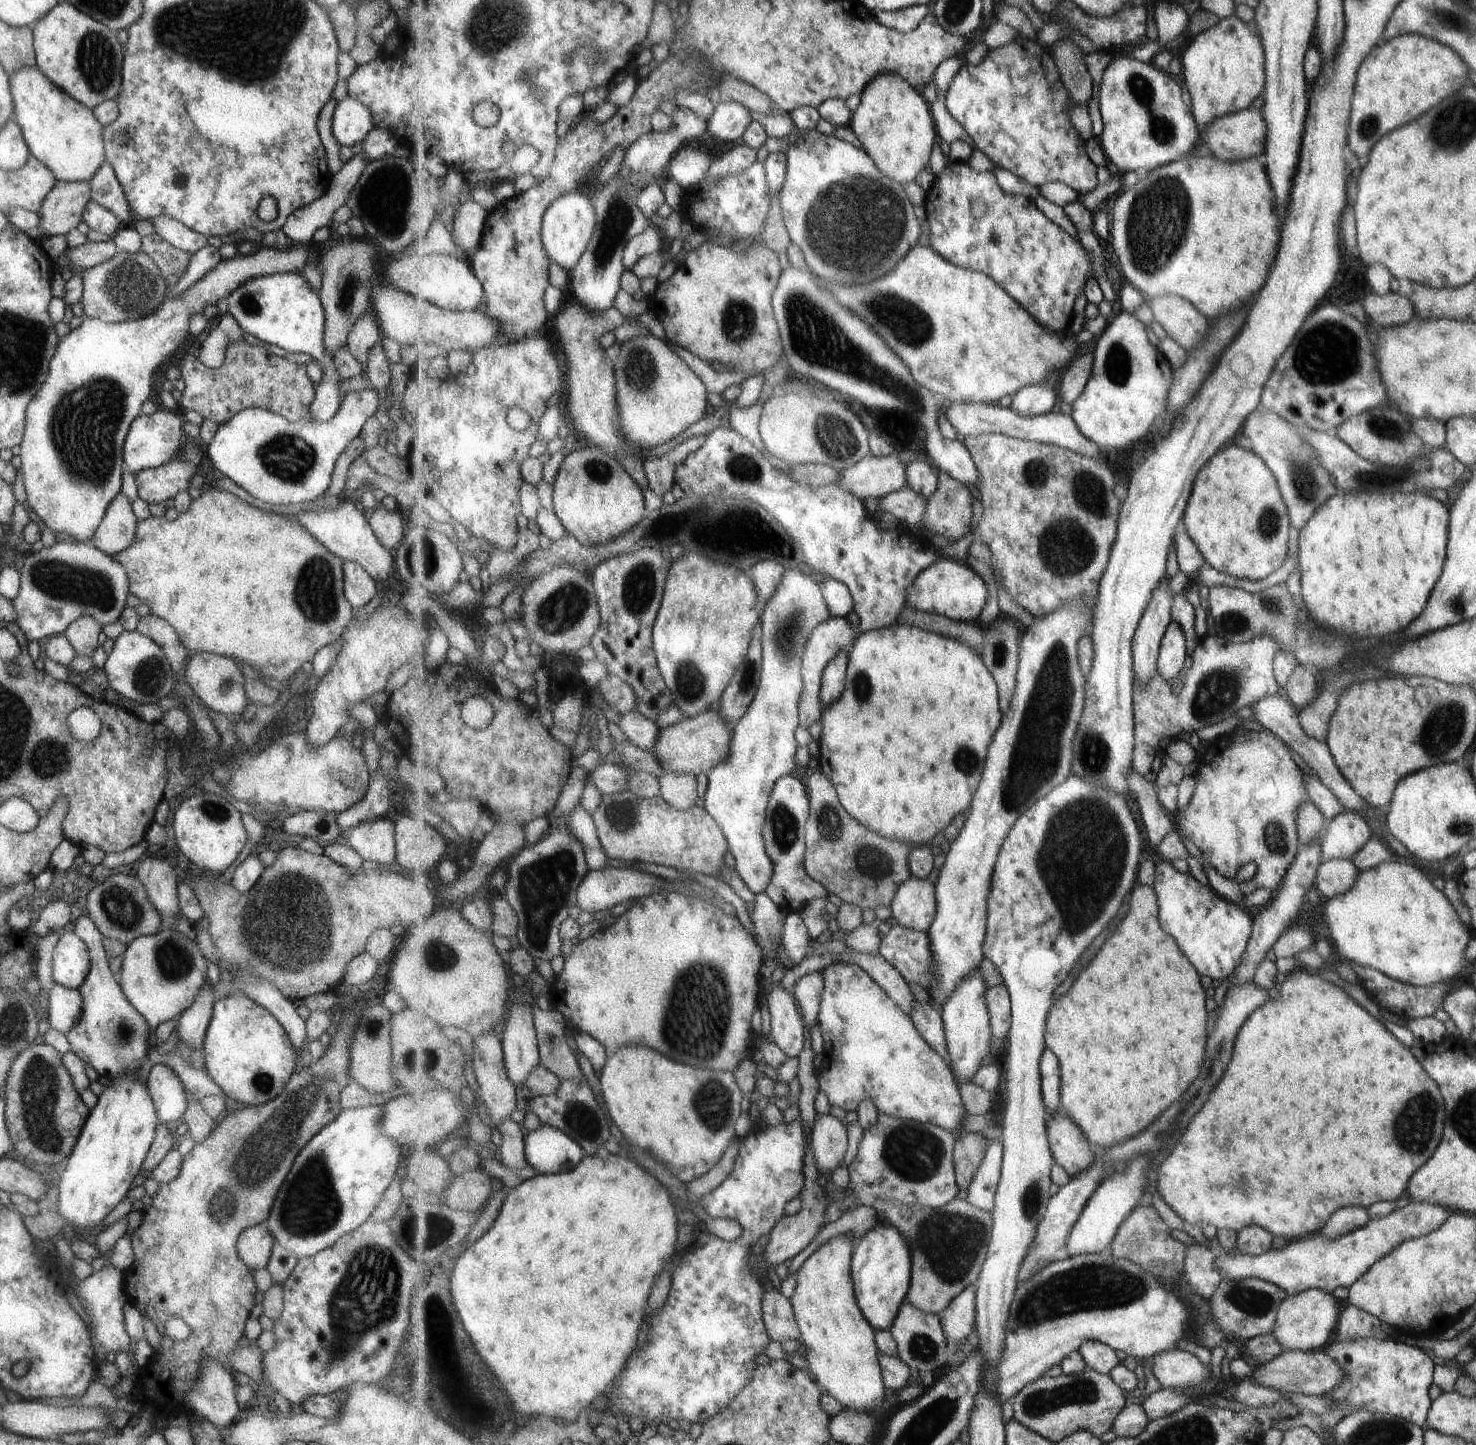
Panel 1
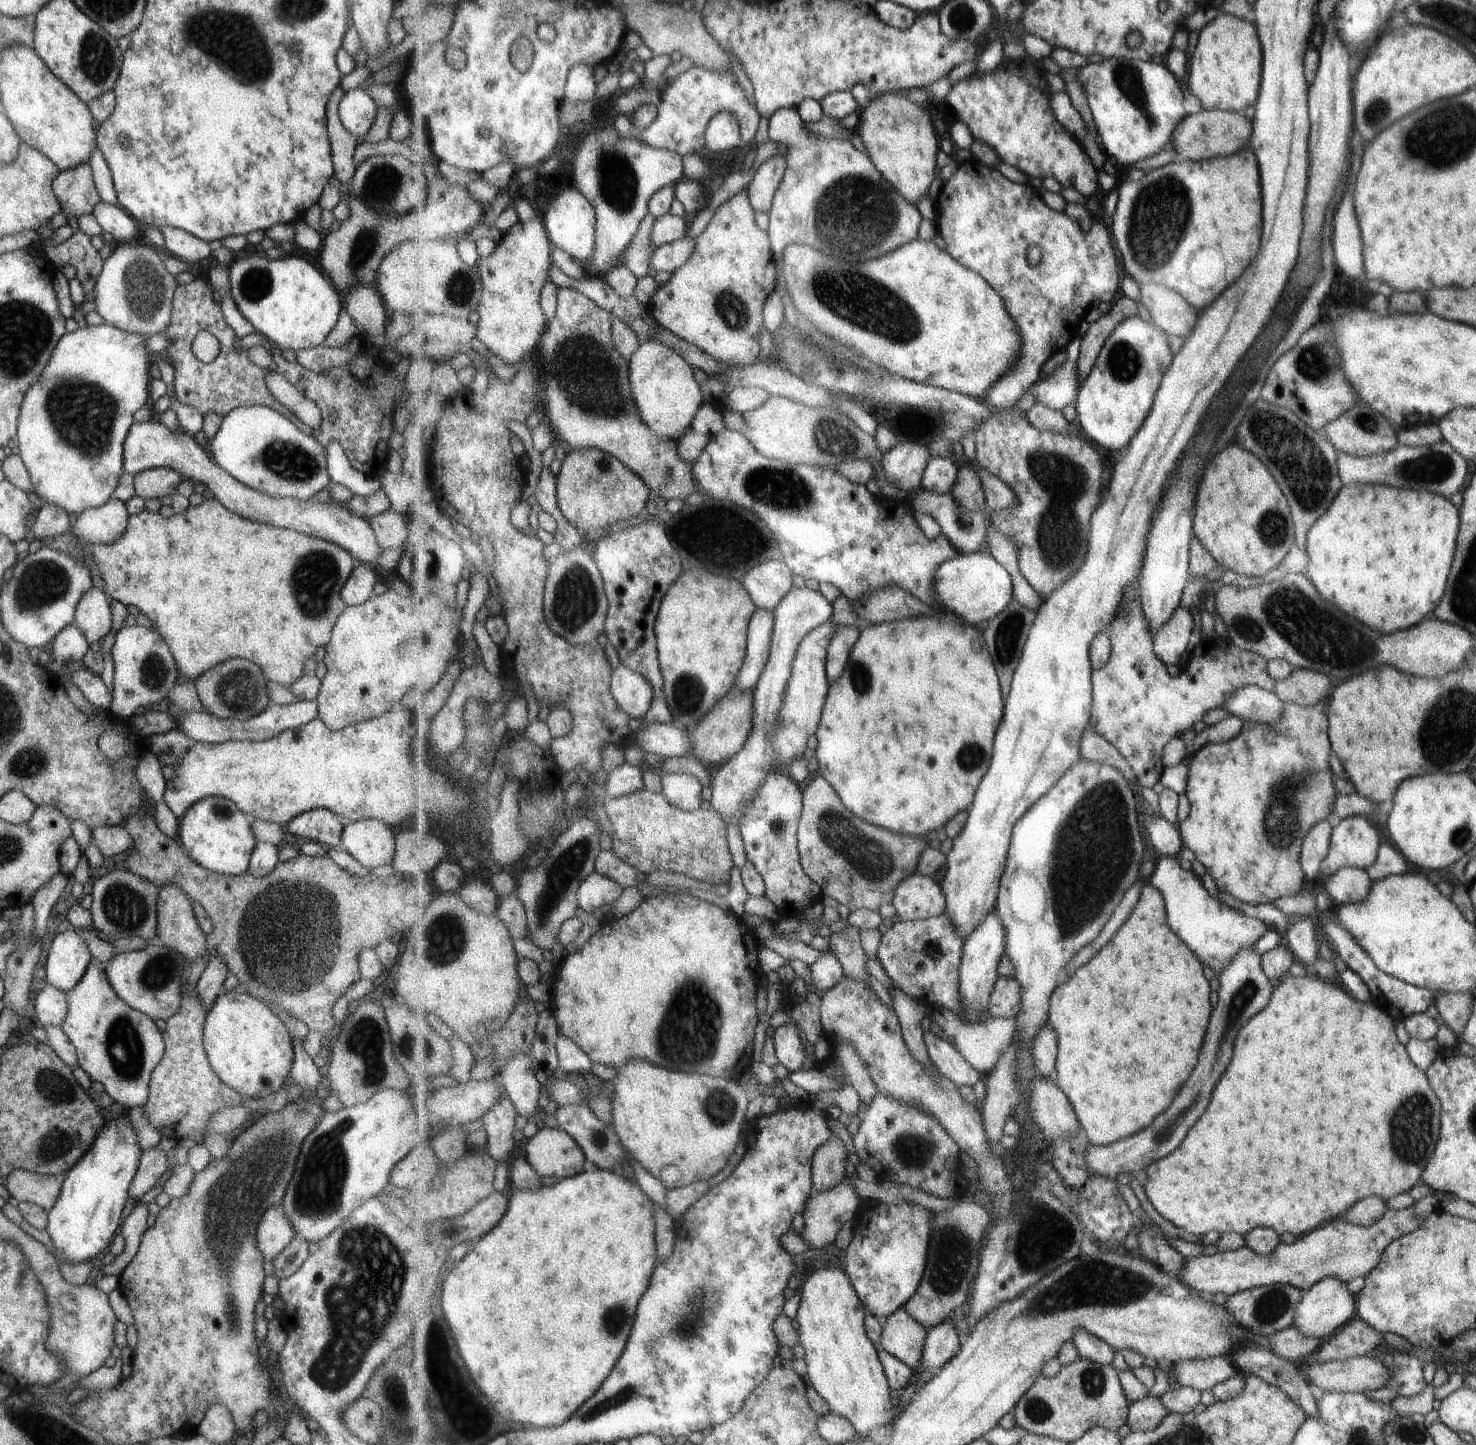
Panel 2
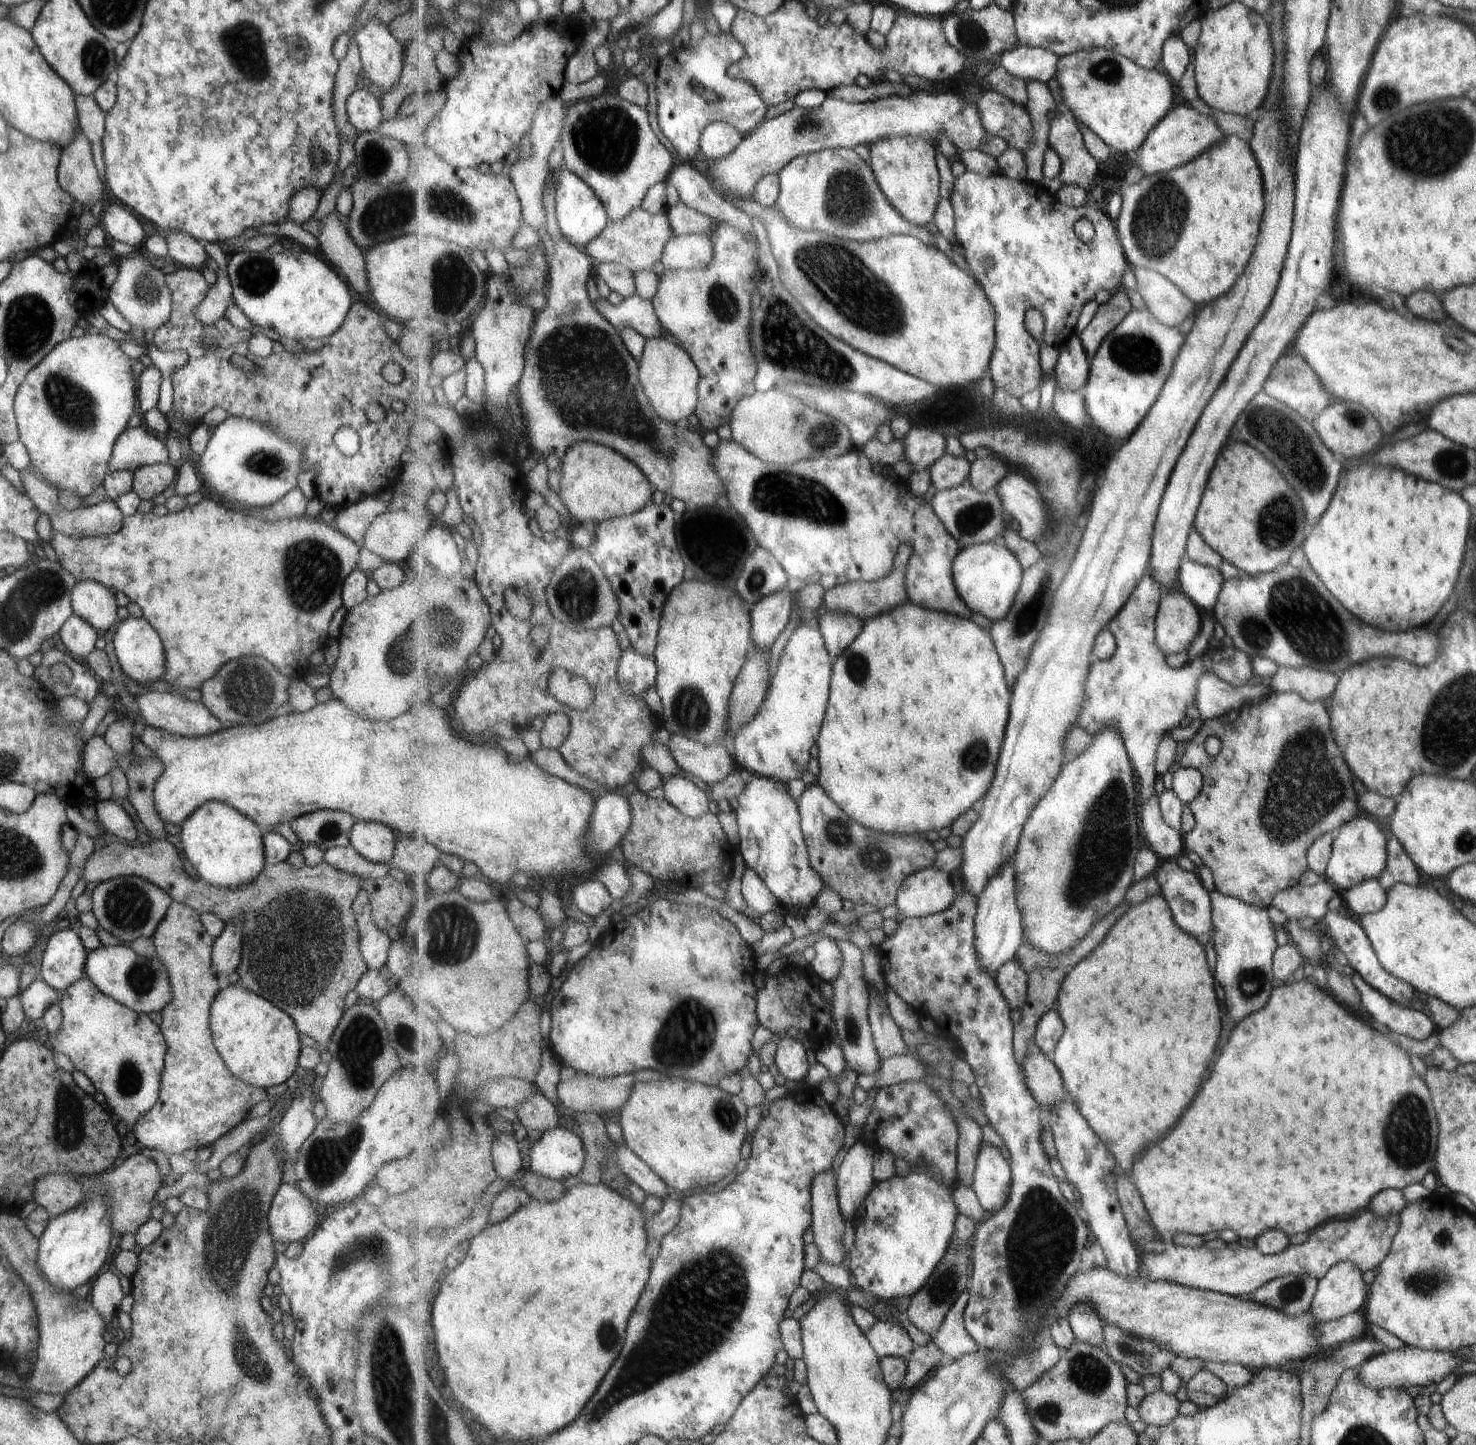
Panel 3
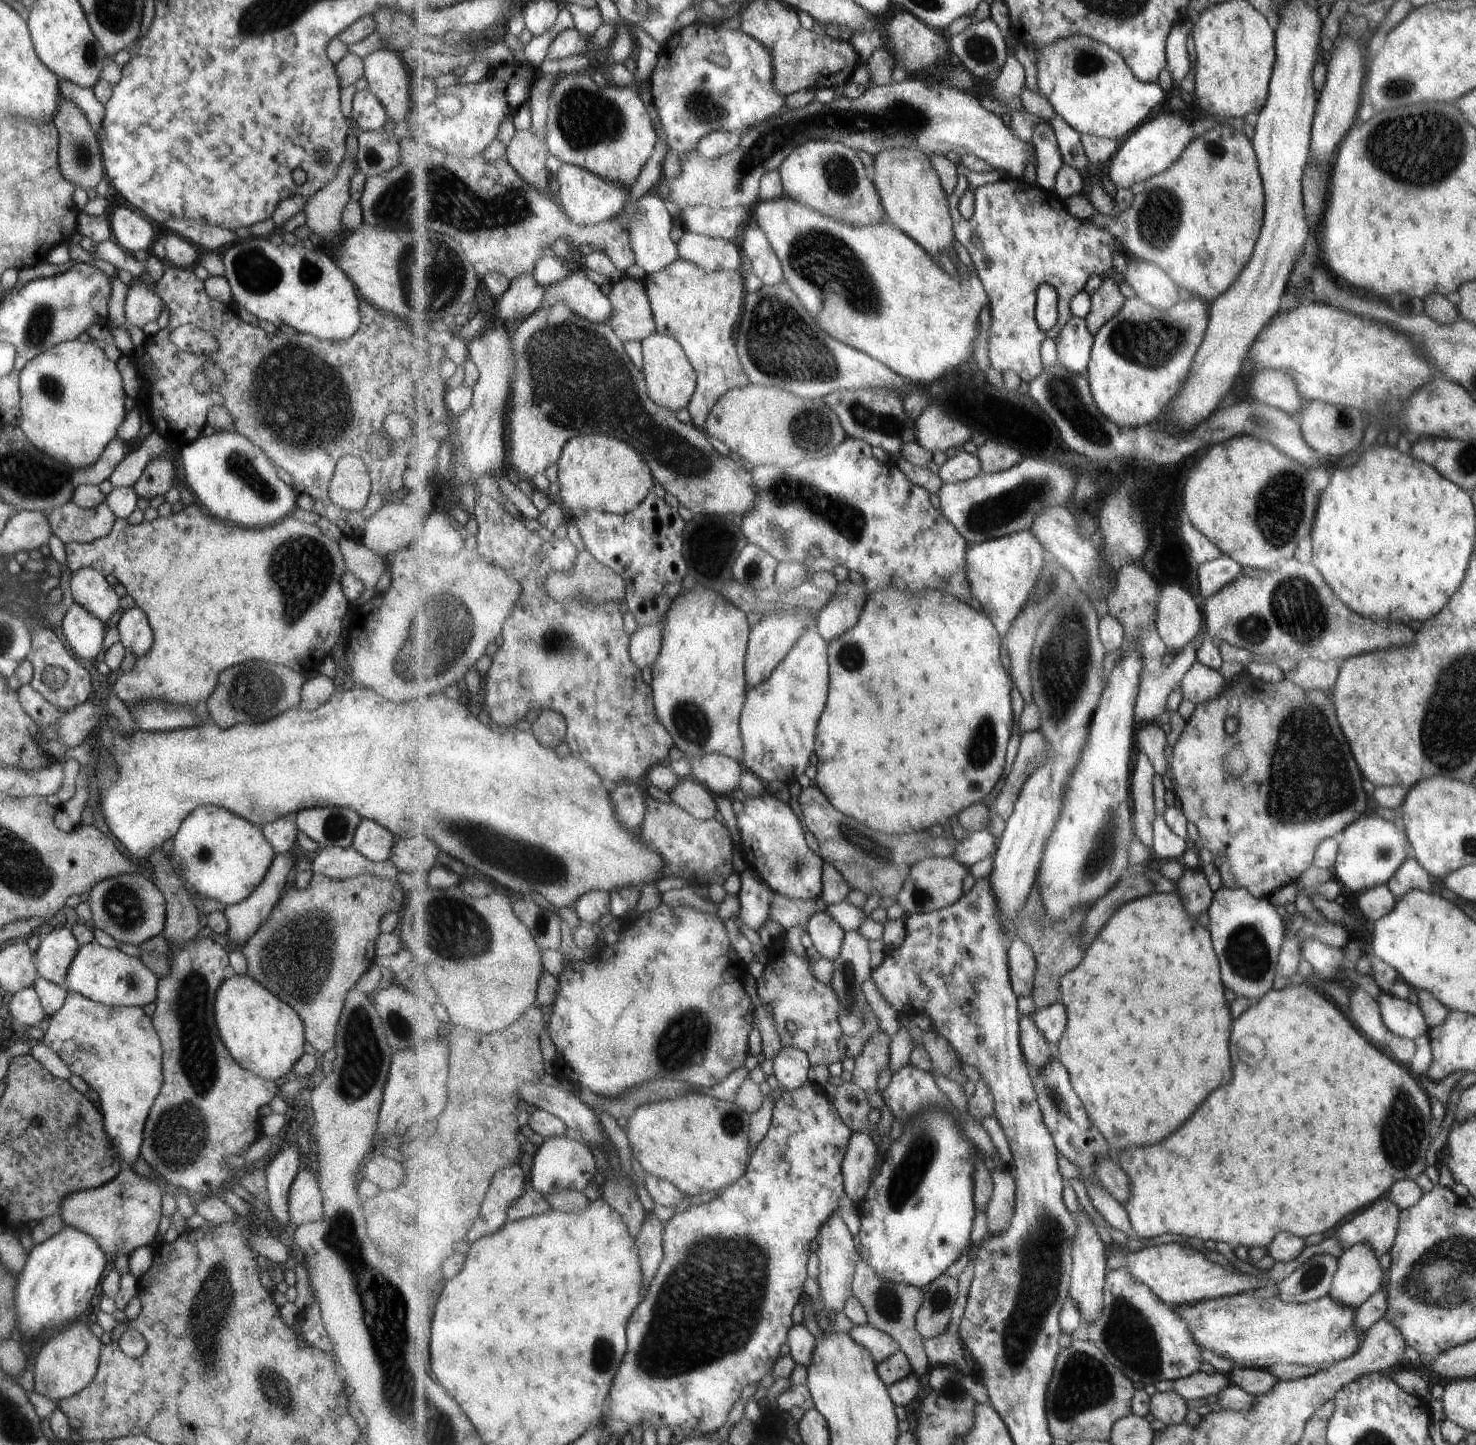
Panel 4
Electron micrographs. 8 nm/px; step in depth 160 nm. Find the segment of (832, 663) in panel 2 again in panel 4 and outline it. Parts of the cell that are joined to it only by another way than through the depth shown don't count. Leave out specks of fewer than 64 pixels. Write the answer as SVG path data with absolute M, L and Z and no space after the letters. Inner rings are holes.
M847 581L839 584L838 594L817 616L817 631L830 643L860 621L868 601L865 584Z

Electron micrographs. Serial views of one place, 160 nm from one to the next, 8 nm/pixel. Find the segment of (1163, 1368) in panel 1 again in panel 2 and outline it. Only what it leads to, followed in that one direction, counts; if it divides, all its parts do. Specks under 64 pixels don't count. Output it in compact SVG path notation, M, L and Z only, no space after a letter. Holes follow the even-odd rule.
M1197 1358L1174 1364L1174 1371L1171 1373L1174 1375L1176 1385L1192 1387L1202 1393L1211 1386L1239 1374L1235 1366L1227 1361L1229 1361L1227 1358L1207 1358L1207 1360Z

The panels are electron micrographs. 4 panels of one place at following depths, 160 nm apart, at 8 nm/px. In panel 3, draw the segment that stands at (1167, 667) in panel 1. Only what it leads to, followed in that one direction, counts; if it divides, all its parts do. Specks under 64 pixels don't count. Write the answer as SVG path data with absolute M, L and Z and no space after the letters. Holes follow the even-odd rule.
M1174 588L1162 597L1156 638L1165 655L1186 652L1202 628L1201 614L1187 594Z

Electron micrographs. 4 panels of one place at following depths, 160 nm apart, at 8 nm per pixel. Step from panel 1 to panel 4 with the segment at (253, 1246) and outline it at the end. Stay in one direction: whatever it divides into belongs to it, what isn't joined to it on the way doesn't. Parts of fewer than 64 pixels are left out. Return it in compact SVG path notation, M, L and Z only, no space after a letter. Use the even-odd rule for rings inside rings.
M301 1166L289 1185L288 1214L296 1226L322 1218L322 1196L316 1175L309 1167Z

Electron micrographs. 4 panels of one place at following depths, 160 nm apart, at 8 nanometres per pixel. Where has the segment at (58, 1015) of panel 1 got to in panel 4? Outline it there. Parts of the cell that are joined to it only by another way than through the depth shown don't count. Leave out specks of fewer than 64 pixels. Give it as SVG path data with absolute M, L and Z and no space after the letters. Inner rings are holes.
M32 986L13 993L6 1005L3 1014L6 1016L9 1014L8 1018L17 1020L26 1029L36 1026L46 1017L41 1008L39 997Z

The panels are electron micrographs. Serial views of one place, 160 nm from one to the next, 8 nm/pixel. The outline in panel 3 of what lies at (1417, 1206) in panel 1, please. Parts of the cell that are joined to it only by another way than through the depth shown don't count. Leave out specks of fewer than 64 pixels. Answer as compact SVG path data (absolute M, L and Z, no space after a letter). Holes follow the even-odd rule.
M1366 1207L1347 1220L1331 1220L1317 1226L1308 1232L1307 1240L1303 1244L1289 1245L1275 1255L1260 1254L1255 1248L1209 1250L1204 1247L1183 1247L1168 1243L1162 1252L1141 1253L1140 1261L1147 1270L1147 1278L1152 1279L1153 1282L1173 1282L1193 1289L1248 1298L1261 1286L1289 1274L1294 1276L1309 1274L1320 1281L1329 1268L1341 1260L1353 1262L1361 1273L1373 1270L1388 1254L1393 1236L1398 1229L1397 1214L1377 1216L1377 1214L1371 1214L1371 1210Z

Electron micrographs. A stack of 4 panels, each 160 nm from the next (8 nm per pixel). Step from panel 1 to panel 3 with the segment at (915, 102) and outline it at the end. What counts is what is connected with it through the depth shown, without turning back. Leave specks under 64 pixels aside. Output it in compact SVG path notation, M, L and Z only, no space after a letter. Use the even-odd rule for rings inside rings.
M891 137L869 148L872 157L870 167L892 206L915 226L925 228L926 224L933 223L937 202L942 198L940 168L936 160L938 150L935 143L926 138Z

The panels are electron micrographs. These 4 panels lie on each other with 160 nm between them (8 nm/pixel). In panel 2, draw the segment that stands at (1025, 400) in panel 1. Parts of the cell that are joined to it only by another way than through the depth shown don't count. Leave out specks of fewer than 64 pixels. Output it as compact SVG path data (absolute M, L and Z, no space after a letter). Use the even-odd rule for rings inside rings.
M1083 337L1075 338L1065 350L1067 357L1053 373L1037 383L1028 392L1035 394L1038 404L1045 404L1051 409L1063 411L1070 405L1075 405L1081 388L1081 378L1077 370L1077 362L1081 358Z

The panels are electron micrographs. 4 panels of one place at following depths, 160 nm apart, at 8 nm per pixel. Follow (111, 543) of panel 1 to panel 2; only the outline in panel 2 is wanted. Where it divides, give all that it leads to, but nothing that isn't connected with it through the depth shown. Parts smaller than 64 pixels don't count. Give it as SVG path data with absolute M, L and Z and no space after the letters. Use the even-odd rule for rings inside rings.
M110 497L105 504L77 515L71 533L91 544L114 542L125 531L129 516L125 504Z

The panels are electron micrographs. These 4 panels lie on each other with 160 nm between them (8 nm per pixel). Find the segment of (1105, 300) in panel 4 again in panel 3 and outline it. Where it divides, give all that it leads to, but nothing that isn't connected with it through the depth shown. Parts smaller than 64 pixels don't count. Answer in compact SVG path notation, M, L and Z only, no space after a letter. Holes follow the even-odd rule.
M1124 288L1117 289L1112 293L1111 299L1106 304L1101 304L1097 315L1093 318L1090 326L1081 332L1080 338L1083 347L1089 356L1089 361L1097 355L1103 340L1133 312L1134 308L1129 302L1129 296Z

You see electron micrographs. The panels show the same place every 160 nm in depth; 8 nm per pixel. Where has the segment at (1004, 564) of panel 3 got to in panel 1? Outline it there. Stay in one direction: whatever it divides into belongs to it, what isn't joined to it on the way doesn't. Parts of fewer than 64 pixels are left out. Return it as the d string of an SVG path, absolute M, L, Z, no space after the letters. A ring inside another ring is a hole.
M941 556L912 584L905 604L919 612L937 613L959 622L977 622L987 606L987 600L989 590L985 580L973 571L967 561Z

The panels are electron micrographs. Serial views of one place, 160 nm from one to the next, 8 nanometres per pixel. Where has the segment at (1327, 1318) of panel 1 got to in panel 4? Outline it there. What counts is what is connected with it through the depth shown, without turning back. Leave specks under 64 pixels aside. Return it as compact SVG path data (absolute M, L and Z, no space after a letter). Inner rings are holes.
M1353 1245L1336 1258L1327 1296L1341 1306L1357 1308L1384 1285L1375 1253L1367 1245Z

